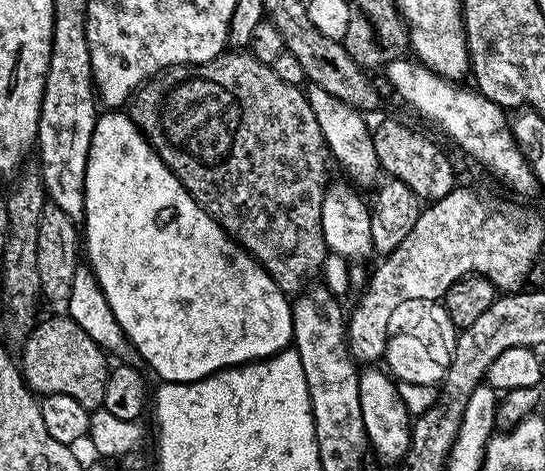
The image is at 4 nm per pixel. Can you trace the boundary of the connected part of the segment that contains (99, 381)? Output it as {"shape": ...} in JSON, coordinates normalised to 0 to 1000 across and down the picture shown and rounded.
{"shape":[[[114,671],[86,684],[72,682],[55,703],[53,715],[39,732],[37,783],[40,807],[62,830],[64,839],[123,837],[132,849],[147,849],[154,866],[167,875],[187,868],[191,858],[191,824],[198,815],[198,798],[206,783],[194,745],[185,743],[128,673]]]}

